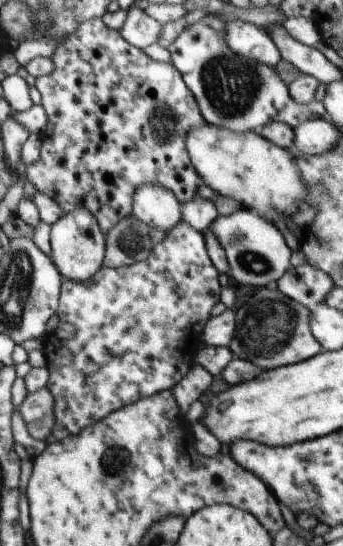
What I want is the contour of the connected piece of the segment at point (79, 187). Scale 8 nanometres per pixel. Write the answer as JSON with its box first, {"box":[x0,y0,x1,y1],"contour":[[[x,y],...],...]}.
{"box":[26,18,207,232],"contour":[[[92,18],[82,22],[77,30],[74,30],[61,42],[52,55],[55,70],[47,76],[36,78],[35,87],[42,96],[42,107],[48,116],[48,123],[41,134],[42,144],[40,158],[33,165],[26,166],[26,177],[41,194],[45,194],[54,200],[63,210],[63,213],[71,212],[78,208],[86,208],[95,215],[100,229],[108,232],[121,219],[132,214],[134,190],[145,185],[161,185],[170,190],[182,204],[190,201],[197,194],[197,188],[201,184],[201,178],[197,174],[186,149],[187,134],[191,129],[207,124],[202,116],[200,106],[194,97],[192,90],[185,84],[182,74],[171,63],[153,60],[143,49],[129,44],[120,31],[110,29],[102,18]]]}

